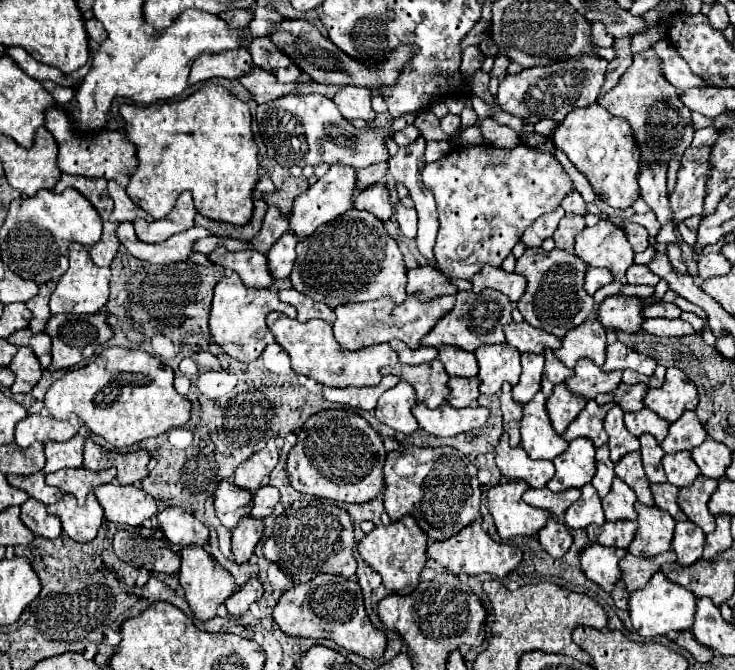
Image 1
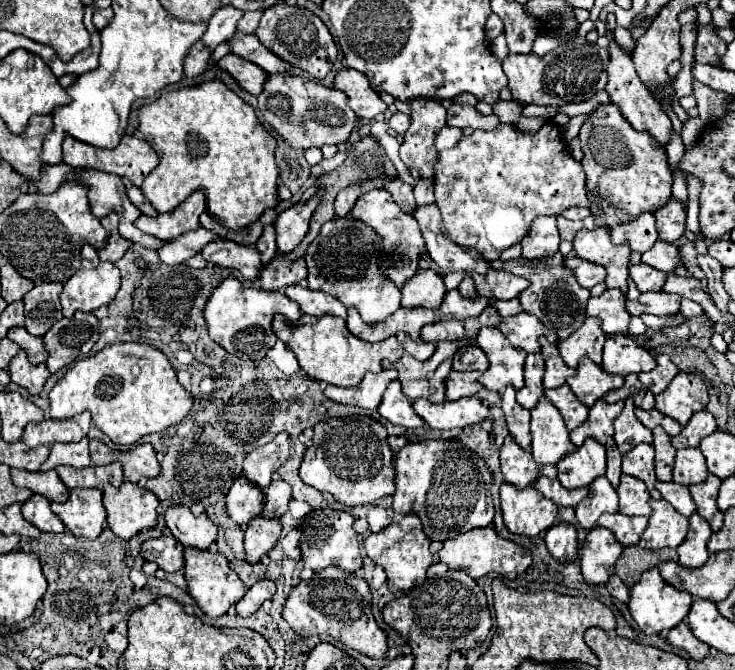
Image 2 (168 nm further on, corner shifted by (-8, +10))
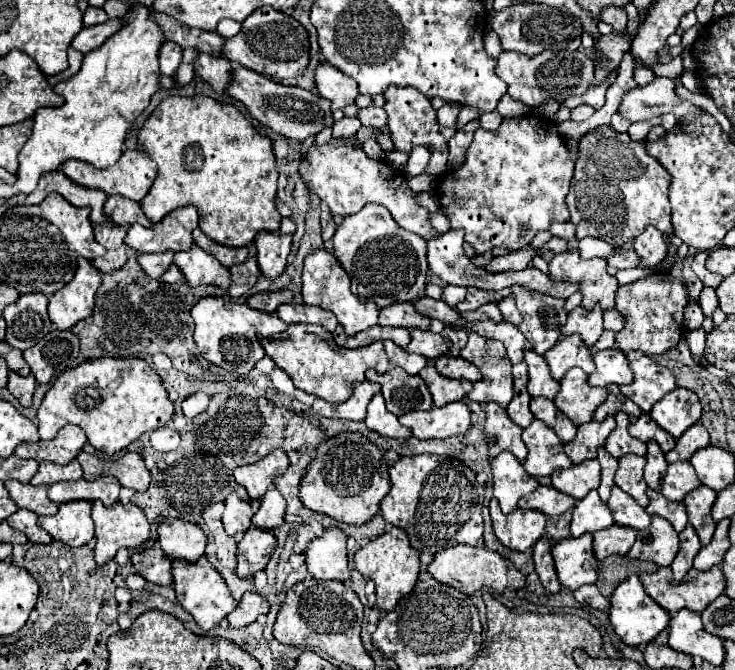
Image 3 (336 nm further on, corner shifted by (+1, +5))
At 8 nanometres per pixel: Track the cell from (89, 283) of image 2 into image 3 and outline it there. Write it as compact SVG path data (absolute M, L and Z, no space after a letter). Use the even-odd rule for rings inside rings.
M79 257L75 277L49 297L49 319L59 331L71 329L81 319L89 317L95 307L95 291L101 285L101 273L91 261Z

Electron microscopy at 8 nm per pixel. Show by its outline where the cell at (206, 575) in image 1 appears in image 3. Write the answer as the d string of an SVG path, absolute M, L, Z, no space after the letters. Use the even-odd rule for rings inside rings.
M175 559L173 561L173 587L177 593L177 601L183 605L183 609L187 609L195 617L197 625L205 631L219 625L221 619L227 617L237 607L237 601L231 597L225 579L217 573L213 565L199 565L199 563Z

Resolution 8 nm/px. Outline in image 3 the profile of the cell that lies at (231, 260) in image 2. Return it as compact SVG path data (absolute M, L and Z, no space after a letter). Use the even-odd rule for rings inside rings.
M193 245L189 251L175 253L175 265L185 275L185 281L193 287L197 285L219 285L223 289L231 287L231 275L225 265L219 265L211 253Z

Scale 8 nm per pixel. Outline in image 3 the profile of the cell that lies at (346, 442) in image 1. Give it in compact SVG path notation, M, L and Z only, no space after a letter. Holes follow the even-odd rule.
M339 433L325 439L319 443L317 455L299 483L301 503L311 511L325 513L343 523L367 523L379 511L379 503L391 485L387 467L381 461L383 453L361 433Z

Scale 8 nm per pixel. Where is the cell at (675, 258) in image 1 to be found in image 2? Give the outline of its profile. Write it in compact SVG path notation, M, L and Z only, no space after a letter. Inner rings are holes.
M546 122L538 132L522 132L522 130L516 130L512 124L500 124L494 130L474 130L472 136L462 136L462 140L454 148L440 152L438 162L436 162L436 172L434 172L436 206L442 212L442 222L444 222L444 228L448 232L448 238L452 238L460 246L476 248L488 262L498 260L502 250L506 250L514 244L520 244L520 240L530 232L530 224L532 224L534 218L538 218L538 216L558 216L566 208L572 208L572 206L588 206L588 192L584 192L584 188L586 188L586 176L584 176L582 164L572 158L566 142L562 138L562 128L554 122Z

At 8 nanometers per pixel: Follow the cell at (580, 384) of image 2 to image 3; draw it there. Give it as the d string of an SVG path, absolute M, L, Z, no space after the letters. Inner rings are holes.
M569 369L561 379L561 389L555 397L555 405L575 421L575 425L583 425L593 419L593 411L607 399L607 391L603 387L591 387L587 383L587 375L581 369Z

